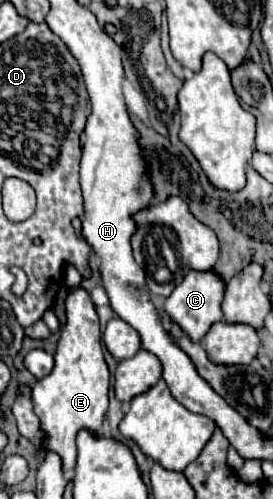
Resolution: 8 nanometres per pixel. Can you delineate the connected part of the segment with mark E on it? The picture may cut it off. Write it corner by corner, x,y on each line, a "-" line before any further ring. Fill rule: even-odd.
82,287
70,291
66,299
66,319
68,321
60,333
54,355
54,369
32,389
34,411
44,433
44,441
42,447
36,449
36,457
44,459
46,453
58,453
62,459
62,471
68,471
76,465
76,435
80,429
88,429
90,433
100,435
102,421
108,411
110,389
110,373
100,345
98,315
90,295

